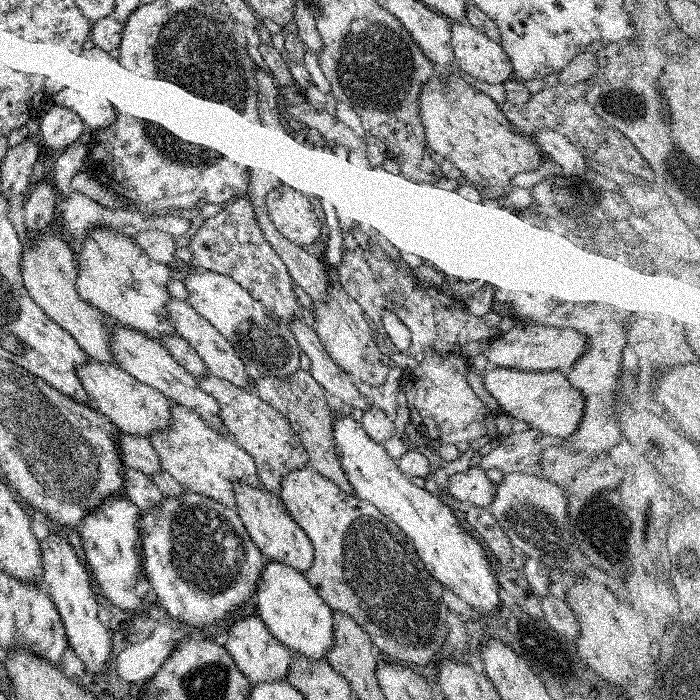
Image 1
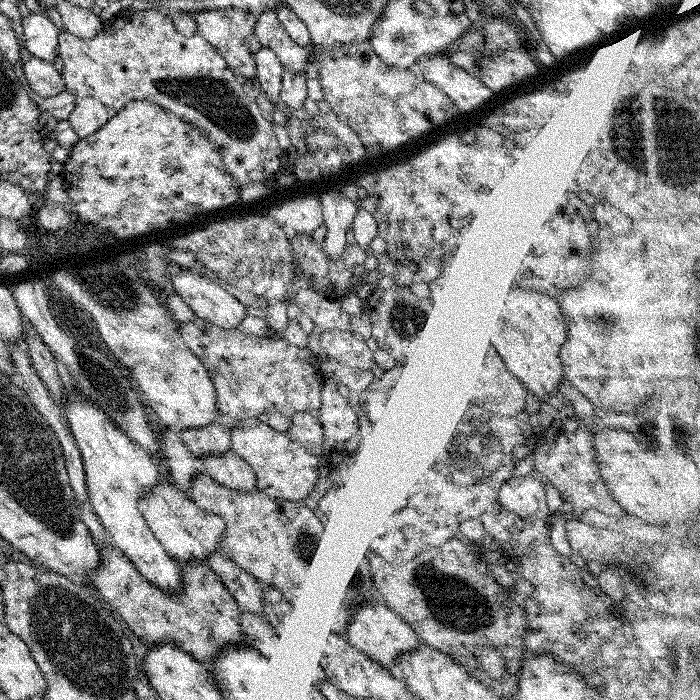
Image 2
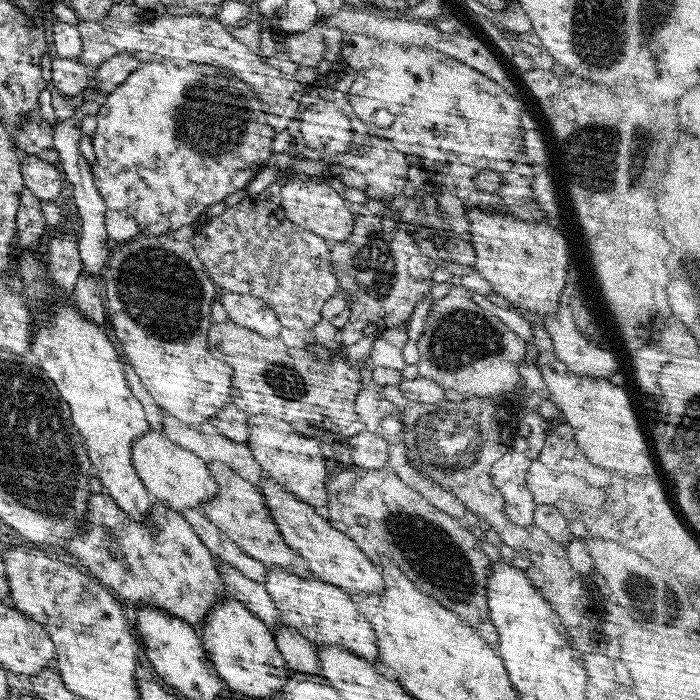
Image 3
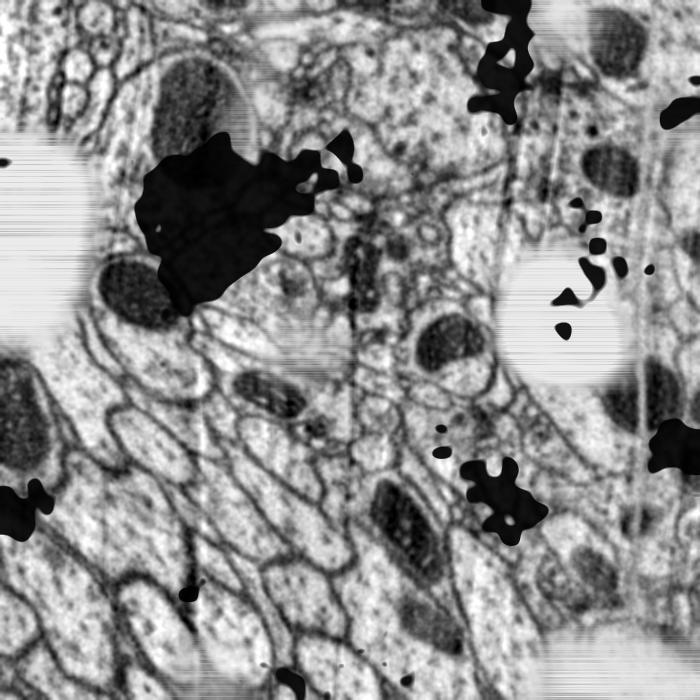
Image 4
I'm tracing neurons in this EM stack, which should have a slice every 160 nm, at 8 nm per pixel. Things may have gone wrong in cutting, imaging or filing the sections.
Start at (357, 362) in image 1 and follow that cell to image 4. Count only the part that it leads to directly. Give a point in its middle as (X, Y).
(380, 358)

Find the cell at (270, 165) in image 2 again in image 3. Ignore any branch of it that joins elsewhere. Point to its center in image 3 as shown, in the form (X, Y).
(193, 41)

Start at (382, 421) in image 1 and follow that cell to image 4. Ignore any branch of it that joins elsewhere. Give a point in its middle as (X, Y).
(371, 410)

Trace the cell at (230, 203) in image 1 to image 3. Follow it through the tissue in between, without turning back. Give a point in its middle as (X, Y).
(251, 249)

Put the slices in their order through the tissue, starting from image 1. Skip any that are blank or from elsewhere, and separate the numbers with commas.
1, 4, 3, 2

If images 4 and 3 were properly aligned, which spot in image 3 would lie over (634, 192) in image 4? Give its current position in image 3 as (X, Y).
(612, 188)

